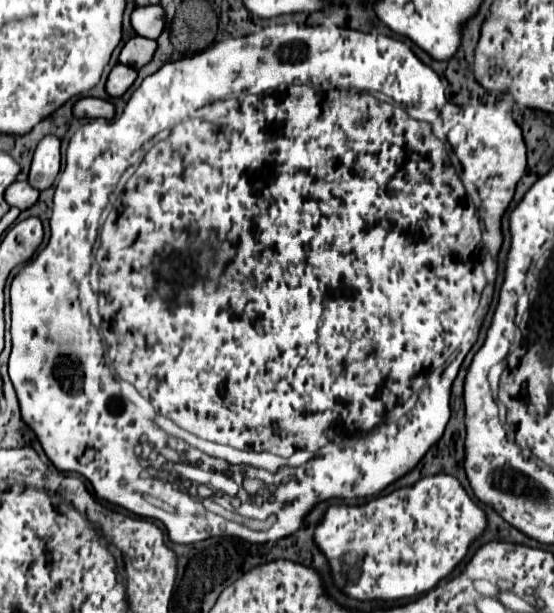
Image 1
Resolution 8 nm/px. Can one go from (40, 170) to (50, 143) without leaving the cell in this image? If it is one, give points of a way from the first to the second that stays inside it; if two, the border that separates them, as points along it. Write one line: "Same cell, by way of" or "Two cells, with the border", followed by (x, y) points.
Same cell, by way of (38, 165)

